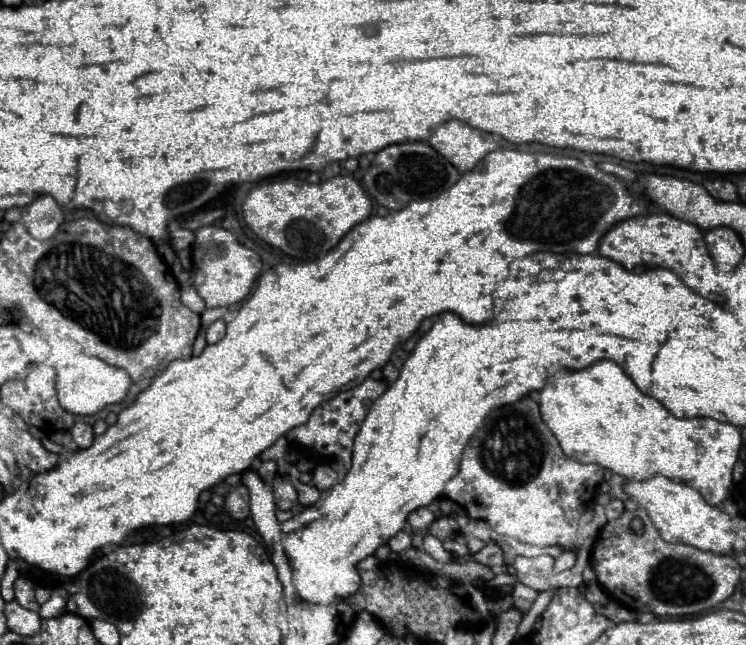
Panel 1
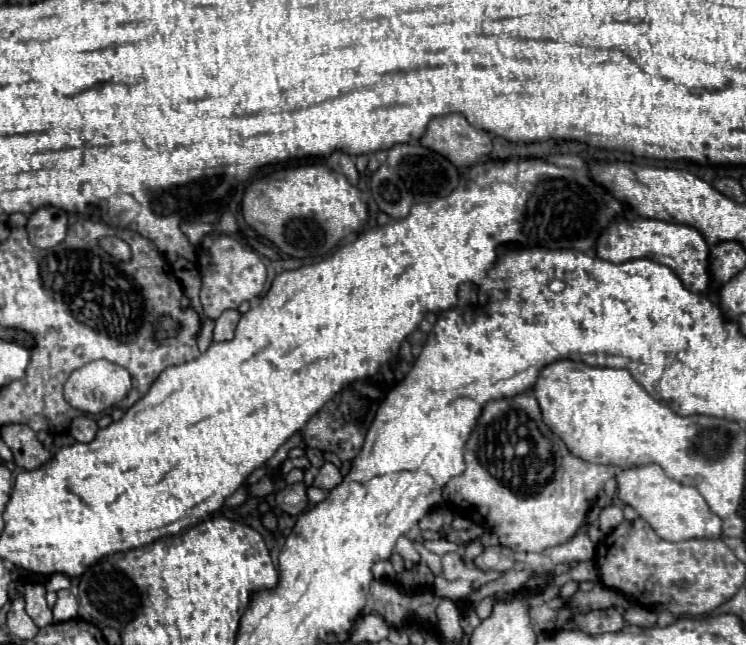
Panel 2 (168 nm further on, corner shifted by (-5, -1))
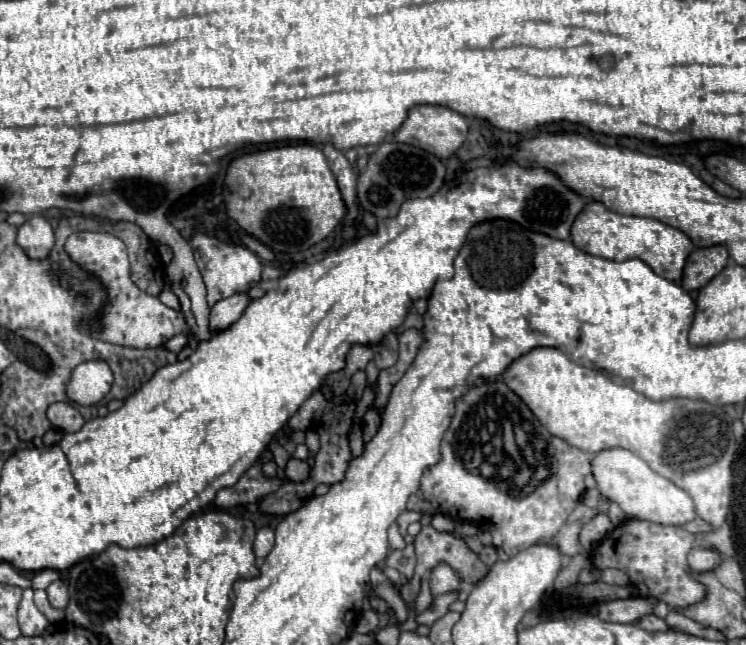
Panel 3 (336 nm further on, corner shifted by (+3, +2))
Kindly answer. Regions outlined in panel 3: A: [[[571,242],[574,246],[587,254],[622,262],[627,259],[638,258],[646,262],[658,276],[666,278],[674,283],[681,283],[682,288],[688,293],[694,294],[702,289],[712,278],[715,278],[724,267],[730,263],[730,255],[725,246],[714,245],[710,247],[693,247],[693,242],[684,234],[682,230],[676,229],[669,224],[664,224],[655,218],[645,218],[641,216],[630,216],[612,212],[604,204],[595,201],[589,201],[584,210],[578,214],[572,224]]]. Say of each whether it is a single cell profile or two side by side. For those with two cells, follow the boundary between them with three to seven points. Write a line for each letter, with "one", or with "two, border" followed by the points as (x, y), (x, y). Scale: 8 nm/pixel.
A: two, border (694, 248), (685, 261), (681, 282)

